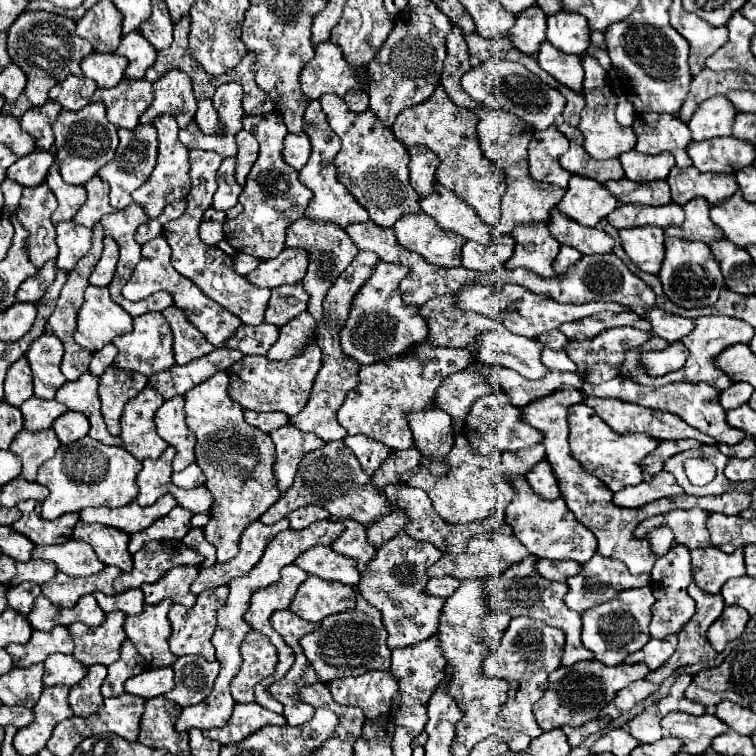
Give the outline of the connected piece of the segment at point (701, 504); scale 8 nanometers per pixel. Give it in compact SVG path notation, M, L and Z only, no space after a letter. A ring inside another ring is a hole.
M560 388L558 392L552 392L550 396L544 396L542 400L534 400L534 404L526 404L520 408L522 412L522 420L526 420L526 424L530 424L532 428L538 428L538 432L542 432L542 446L546 448L546 460L550 460L550 466L554 468L554 474L558 476L558 486L562 492L562 498L566 500L568 508L574 512L574 516L578 518L578 522L582 522L588 530L594 532L594 536L598 538L598 554L606 556L606 558L614 558L614 560L622 560L626 564L626 568L632 574L650 574L658 556L650 550L648 541L642 541L641 538L634 536L636 526L650 518L650 516L658 516L658 514L668 514L670 510L690 510L690 508L702 508L706 512L720 512L726 516L736 516L742 510L746 510L750 506L750 494L744 492L724 492L718 496L690 496L690 494L682 494L682 496L672 496L672 498L660 498L652 504L646 504L642 508L620 508L612 502L612 492L610 488L606 488L606 484L602 484L602 480L590 476L582 464L578 464L578 460L574 460L574 456L570 456L570 446L568 446L568 408L576 402L582 402L584 396L580 390L576 388Z

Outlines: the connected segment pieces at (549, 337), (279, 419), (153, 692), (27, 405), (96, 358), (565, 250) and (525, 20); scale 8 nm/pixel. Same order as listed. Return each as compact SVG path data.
M552 330L552 332L546 332L546 334L542 334L540 336L540 340L544 342L544 344L548 344L548 348L552 348L552 350L566 350L566 344L570 344L570 340L560 332L560 330Z
M244 410L244 418L248 424L256 426L262 432L272 432L280 426L288 424L288 416L284 412L252 412L252 410Z
M160 668L160 670L146 670L130 680L126 680L124 690L134 696L142 698L156 698L160 694L166 694L170 688L174 688L174 672L172 668Z
M32 396L20 406L20 410L24 416L24 428L30 432L40 432L50 428L52 422L68 408L56 400L40 400Z
M108 344L102 350L94 352L92 360L90 360L90 372L94 372L94 376L102 376L104 370L114 362L116 354L118 354L118 350L114 344Z
M560 246L560 254L558 254L556 260L554 260L554 270L556 270L558 274L564 274L564 272L568 272L580 258L582 258L582 254L580 254L578 250L574 250L574 248L570 248L570 246Z
M538 6L526 8L518 14L508 38L520 52L534 56L540 44L546 40L546 14Z

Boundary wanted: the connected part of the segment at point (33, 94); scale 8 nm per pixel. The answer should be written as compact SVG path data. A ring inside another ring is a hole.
M22 12L16 22L8 30L8 54L16 66L20 66L28 78L26 96L32 106L40 106L48 102L50 88L58 82L56 76L82 76L80 62L92 54L92 46L76 34L76 22L52 14L52 12Z

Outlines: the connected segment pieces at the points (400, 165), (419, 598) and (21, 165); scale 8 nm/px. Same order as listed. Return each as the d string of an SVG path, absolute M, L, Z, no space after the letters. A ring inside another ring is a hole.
M322 96L320 100L324 112L328 114L330 128L342 140L342 148L336 154L338 180L346 186L346 190L370 212L374 224L382 228L392 228L396 220L404 214L422 212L418 204L418 194L412 190L408 182L410 174L410 156L404 144L394 138L392 130L378 124L370 110L366 112L350 112L340 96Z
M400 532L396 538L388 540L382 548L378 548L376 558L370 562L370 576L362 576L358 588L362 596L382 612L384 628L388 630L388 646L402 648L412 646L414 642L430 638L438 632L438 620L444 606L442 598L426 596L424 586L428 582L426 568L432 566L442 552L428 542L412 540L406 532Z
M36 150L24 158L18 158L6 172L6 176L22 186L38 186L46 180L48 170L54 164L52 152Z

